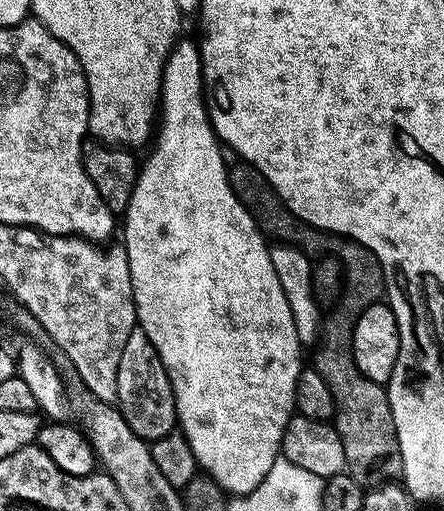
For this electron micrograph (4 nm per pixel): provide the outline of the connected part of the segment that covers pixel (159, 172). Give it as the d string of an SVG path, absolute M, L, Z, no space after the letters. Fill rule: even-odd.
M179 40L171 49L162 73L162 92L160 94L160 124L153 138L154 150L147 161L141 162L138 170L138 182L132 191L130 205L126 208L126 243L124 250L130 260L130 278L134 292L134 306L138 312L137 324L152 339L152 347L160 355L166 368L168 379L174 388L174 402L178 412L180 431L189 439L193 454L198 460L198 468L203 474L213 478L222 489L230 495L245 495L256 491L260 483L272 471L272 463L279 460L282 451L284 431L290 418L295 416L294 392L304 368L302 352L304 346L296 335L296 323L292 323L292 307L288 307L288 299L284 295L284 287L280 287L280 279L276 279L276 267L272 267L270 245L259 224L249 211L240 203L240 199L230 186L230 169L222 158L224 146L210 122L208 94L202 80L202 51L197 40Z

